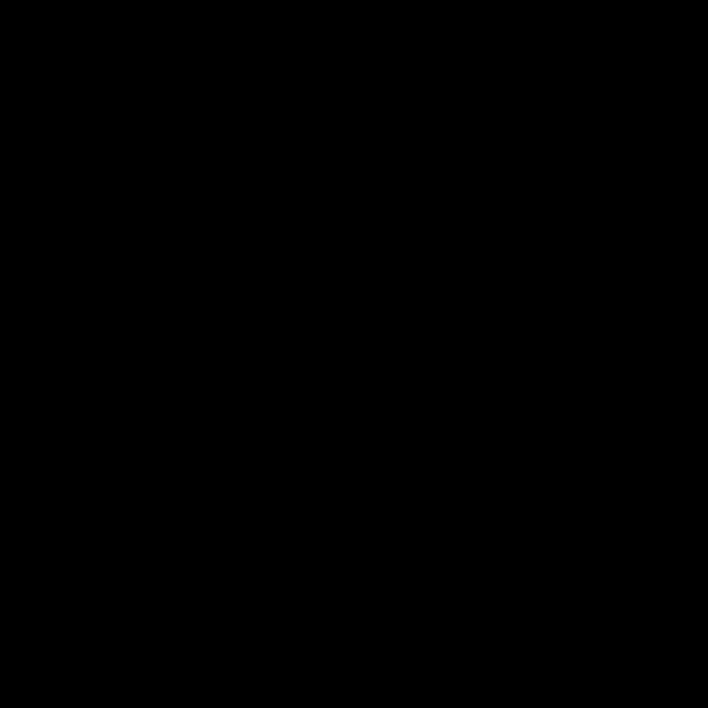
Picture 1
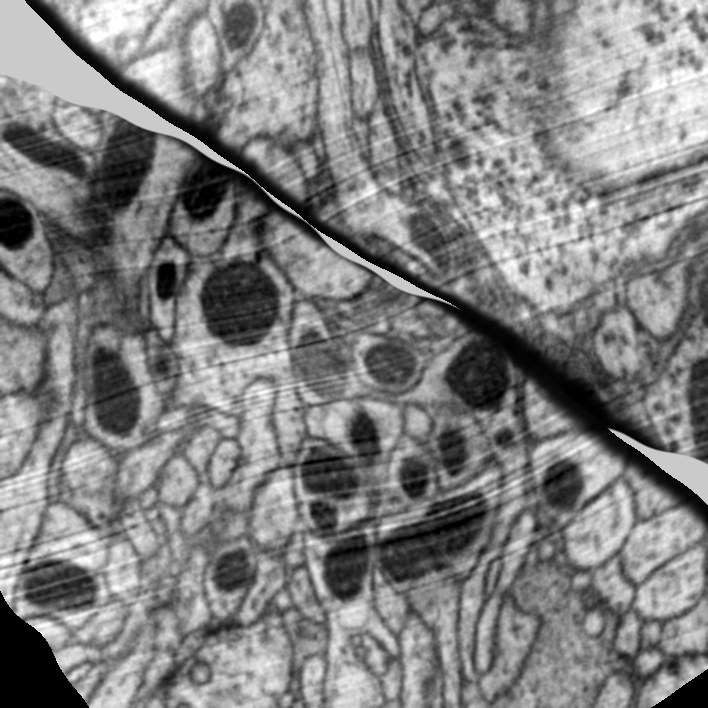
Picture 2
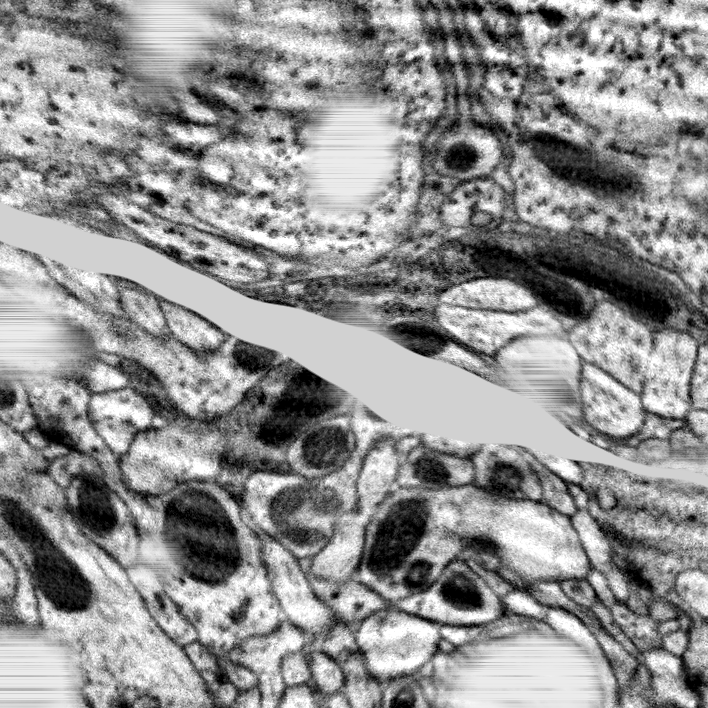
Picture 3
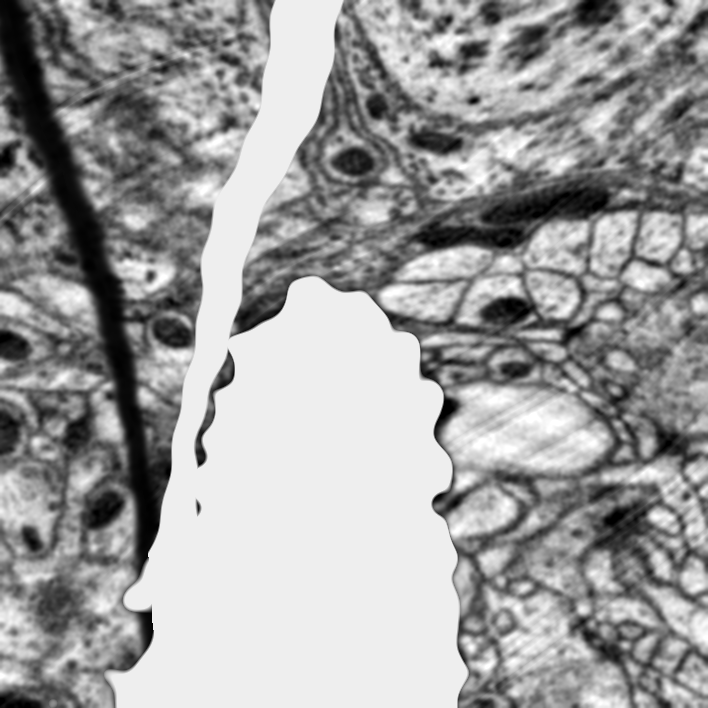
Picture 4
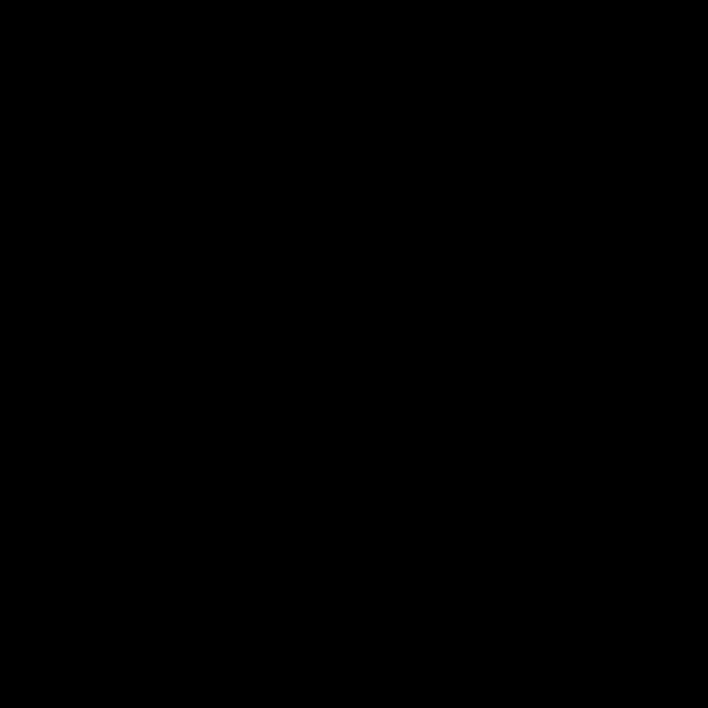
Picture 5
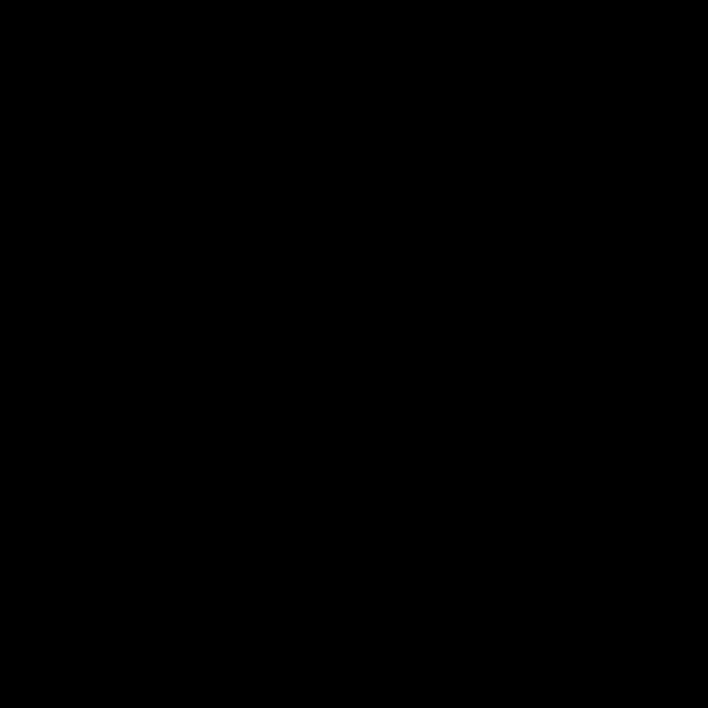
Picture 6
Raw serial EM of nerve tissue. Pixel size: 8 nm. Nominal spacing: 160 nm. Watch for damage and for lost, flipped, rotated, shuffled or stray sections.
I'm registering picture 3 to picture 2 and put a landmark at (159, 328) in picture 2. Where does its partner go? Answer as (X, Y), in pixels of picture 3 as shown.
(190, 632)

